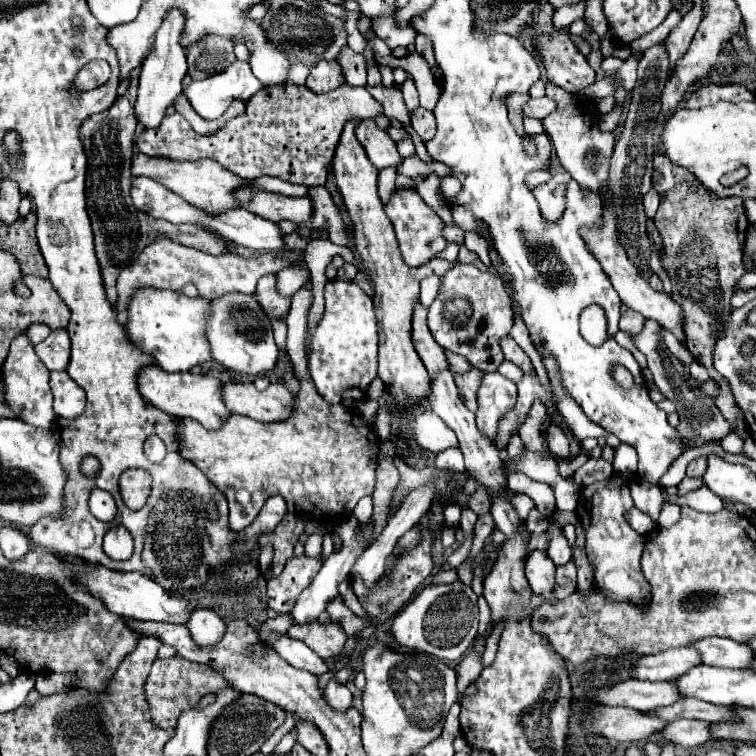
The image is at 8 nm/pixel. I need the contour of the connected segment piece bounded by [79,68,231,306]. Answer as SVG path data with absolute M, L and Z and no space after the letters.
M135 68L129 76L127 92L117 98L117 102L99 114L89 116L81 124L81 142L87 154L87 212L93 224L95 234L95 254L99 260L99 268L103 274L105 294L107 300L115 306L117 304L117 290L115 290L115 278L119 276L119 270L135 260L141 250L155 238L157 234L167 234L175 242L191 246L195 250L207 252L207 254L227 254L231 252L229 244L215 236L213 232L207 232L201 226L191 224L171 224L167 220L155 220L131 206L129 186L131 186L131 156L133 156L133 140L135 140L135 128L137 128L137 116L135 116L135 100L137 100L137 80L139 80L139 68Z

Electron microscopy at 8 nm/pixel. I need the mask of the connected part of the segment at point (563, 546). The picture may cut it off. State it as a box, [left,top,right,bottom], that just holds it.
[547,520,572,566]

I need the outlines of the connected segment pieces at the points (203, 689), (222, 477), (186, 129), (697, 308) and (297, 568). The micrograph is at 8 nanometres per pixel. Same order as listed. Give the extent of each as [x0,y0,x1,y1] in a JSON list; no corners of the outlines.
[[145,655,227,728],[177,284,379,530],[135,86,381,184],[655,188,749,424],[267,556,321,614]]

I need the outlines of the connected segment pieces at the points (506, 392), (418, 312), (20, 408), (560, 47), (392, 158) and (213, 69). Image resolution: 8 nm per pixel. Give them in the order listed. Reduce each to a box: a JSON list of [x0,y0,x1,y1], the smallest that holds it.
[[477,372,517,446],[411,302,447,374],[1,334,55,428],[533,4,595,94],[357,120,403,168],[187,34,237,80]]

